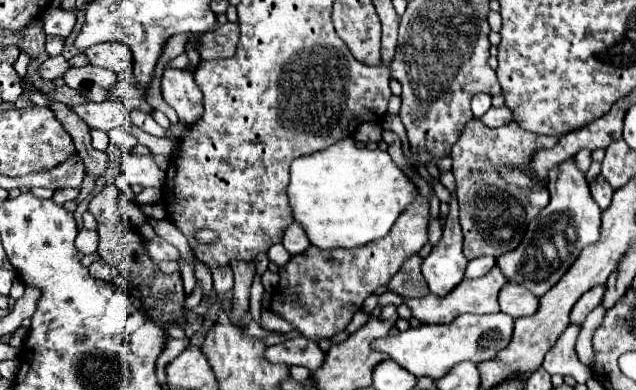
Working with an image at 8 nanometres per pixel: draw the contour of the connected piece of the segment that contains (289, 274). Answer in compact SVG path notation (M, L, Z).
M418 197L406 211L396 219L392 231L376 243L354 249L320 249L310 245L304 253L294 255L284 267L280 267L280 289L272 299L272 311L292 323L294 329L302 331L308 339L318 341L320 337L332 337L346 329L354 307L362 307L364 299L378 287L386 285L400 265L414 253L418 253L426 241L428 227L428 201Z

